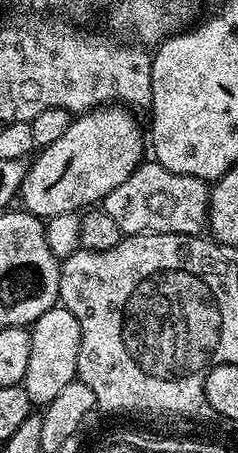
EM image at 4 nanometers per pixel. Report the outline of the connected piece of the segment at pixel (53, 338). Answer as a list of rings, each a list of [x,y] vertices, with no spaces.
[[[57,304],[38,316],[38,320],[30,327],[30,333],[30,360],[26,363],[26,376],[22,385],[28,393],[28,399],[37,407],[43,408],[50,400],[54,400],[54,396],[58,396],[58,391],[65,384],[77,381],[80,329],[78,320],[74,320],[70,311]]]

